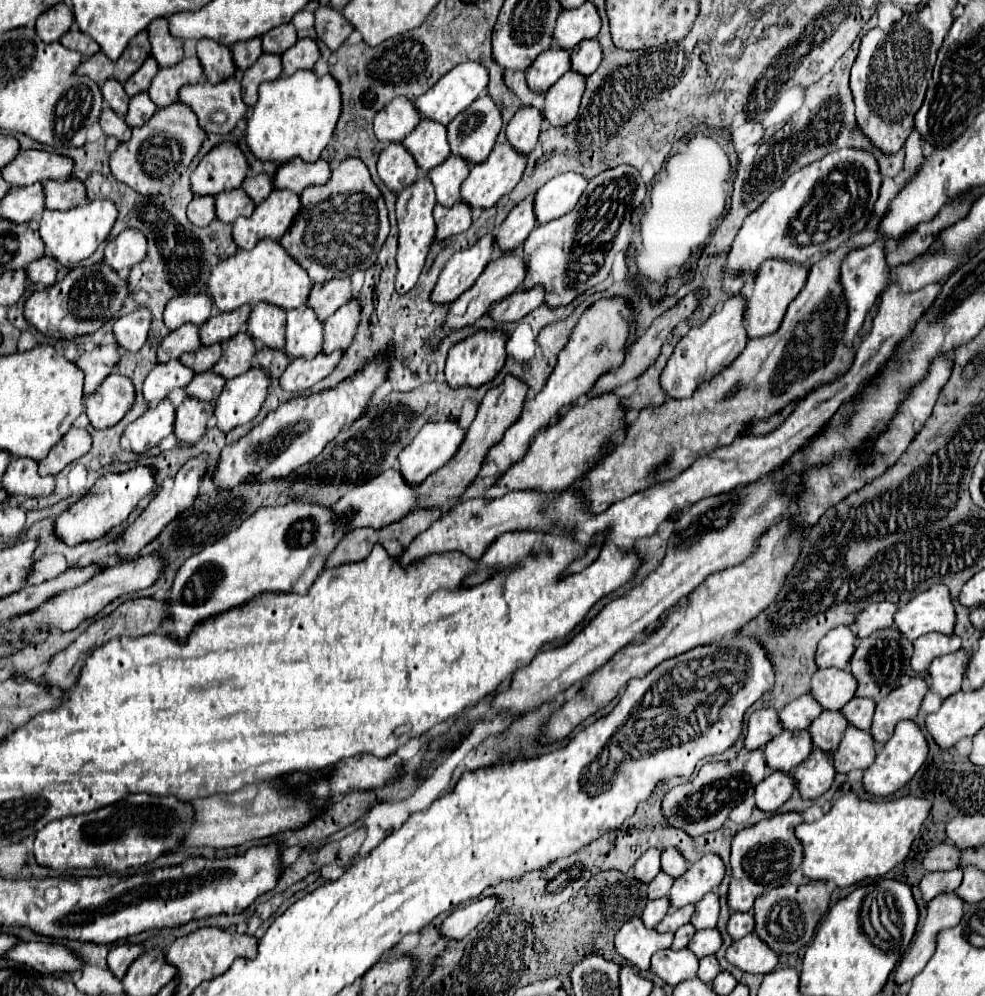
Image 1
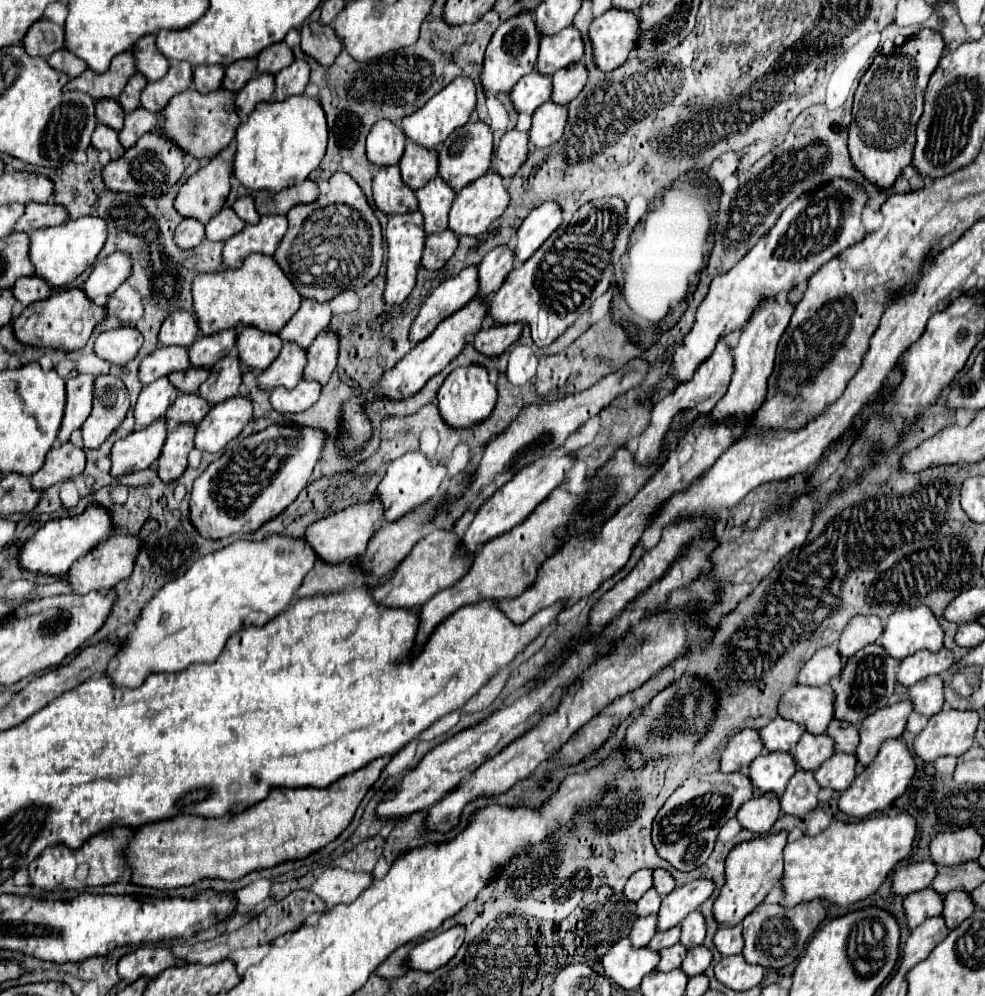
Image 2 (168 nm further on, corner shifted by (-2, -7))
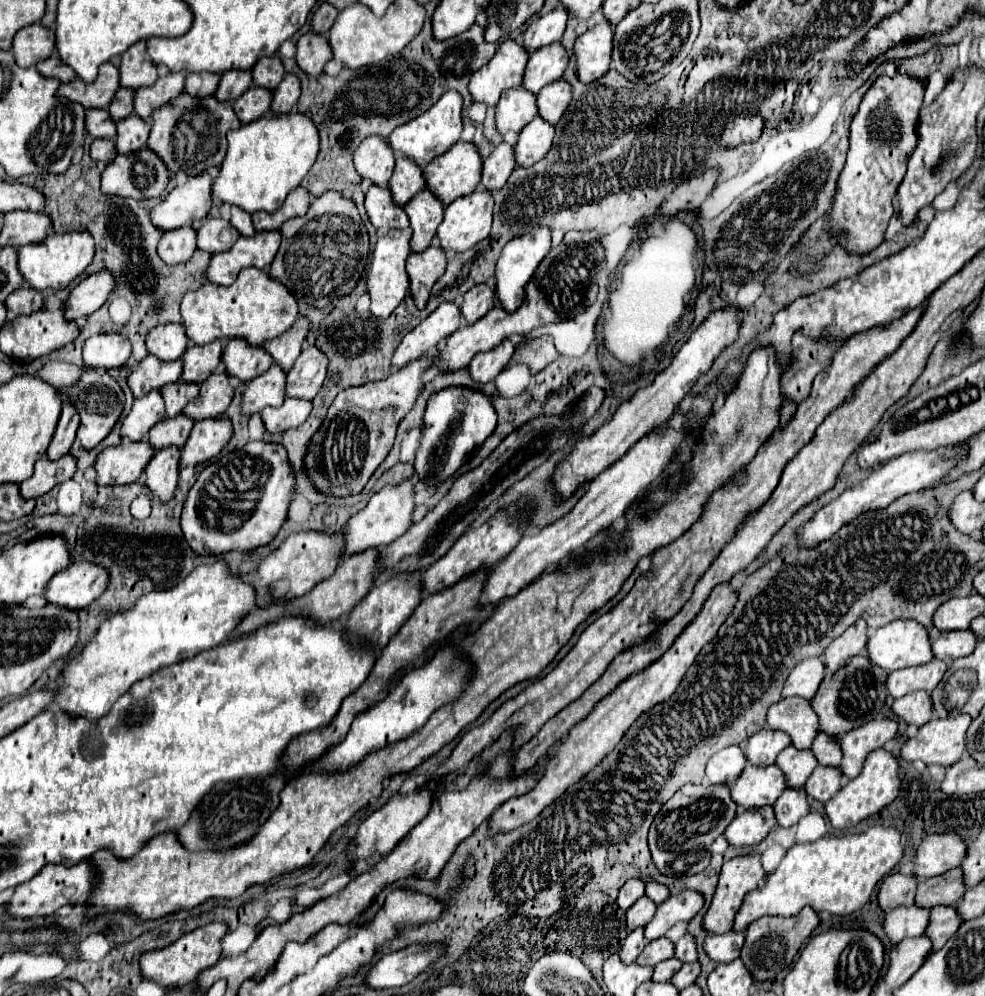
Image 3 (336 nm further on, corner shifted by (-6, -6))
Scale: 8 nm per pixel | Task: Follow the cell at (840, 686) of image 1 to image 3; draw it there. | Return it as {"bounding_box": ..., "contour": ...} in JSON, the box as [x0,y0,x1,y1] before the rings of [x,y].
{"bounding_box":[768,696,818,748],"contour":[[[792,696],[772,704],[768,710],[768,728],[790,734],[796,748],[810,748],[818,734],[818,714],[812,708],[812,700]]]}

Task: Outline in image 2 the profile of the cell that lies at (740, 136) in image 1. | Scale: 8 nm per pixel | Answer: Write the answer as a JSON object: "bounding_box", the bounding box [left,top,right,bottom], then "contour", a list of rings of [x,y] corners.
{"bounding_box":[706,153,738,183],"contour":[[[724,153],[706,169],[706,175],[708,175],[708,179],[720,183],[724,177],[736,173],[736,167],[738,167],[738,155]]]}

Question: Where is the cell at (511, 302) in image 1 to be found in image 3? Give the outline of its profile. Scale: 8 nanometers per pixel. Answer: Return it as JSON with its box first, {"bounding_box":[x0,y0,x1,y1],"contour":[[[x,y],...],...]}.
{"bounding_box":[470,338,514,382],"contour":[[[506,338],[502,340],[498,346],[494,346],[488,352],[478,352],[474,356],[474,360],[470,362],[470,374],[476,382],[492,382],[498,372],[502,372],[502,368],[506,368],[506,364],[510,362],[514,354],[514,344]]]}

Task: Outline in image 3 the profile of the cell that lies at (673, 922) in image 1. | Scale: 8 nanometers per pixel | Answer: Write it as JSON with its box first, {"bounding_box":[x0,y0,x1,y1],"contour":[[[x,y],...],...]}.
{"bounding_box":[636,936,674,966],"contour":[[[662,936],[658,940],[652,940],[644,948],[644,952],[640,952],[636,962],[646,964],[646,966],[656,966],[658,962],[662,962],[662,960],[666,960],[670,956],[674,956],[674,942],[670,938],[666,938],[666,936]]]}

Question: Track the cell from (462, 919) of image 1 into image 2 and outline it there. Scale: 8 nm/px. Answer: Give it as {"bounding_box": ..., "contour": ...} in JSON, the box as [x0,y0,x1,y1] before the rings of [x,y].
{"bounding_box":[404,925,464,973],"contour":[[[456,925],[432,939],[416,943],[404,963],[412,971],[424,971],[424,973],[436,971],[456,955],[462,941],[464,941],[464,927]]]}

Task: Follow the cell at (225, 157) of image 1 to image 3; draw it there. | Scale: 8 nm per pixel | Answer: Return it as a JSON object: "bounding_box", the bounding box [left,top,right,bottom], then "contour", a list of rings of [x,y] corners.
{"bounding_box":[152,172,212,230],"contour":[[[202,172],[186,184],[176,186],[158,206],[152,208],[152,220],[162,230],[174,230],[194,220],[206,218],[212,208],[212,176]]]}

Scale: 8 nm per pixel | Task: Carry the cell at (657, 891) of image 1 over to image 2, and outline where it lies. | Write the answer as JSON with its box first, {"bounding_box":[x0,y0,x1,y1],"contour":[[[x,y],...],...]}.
{"bounding_box":[636,889,662,917],"contour":[[[650,889],[650,891],[646,891],[644,897],[638,901],[636,915],[638,915],[638,917],[646,917],[646,915],[652,915],[652,913],[658,913],[660,903],[662,903],[662,897],[660,897],[654,889]]]}

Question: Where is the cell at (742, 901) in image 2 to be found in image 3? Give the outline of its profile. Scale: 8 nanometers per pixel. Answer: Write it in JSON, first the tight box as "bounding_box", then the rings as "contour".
{"bounding_box":[704,854,766,934],"contour":[[[744,854],[744,856],[736,856],[728,862],[724,862],[722,870],[720,870],[720,882],[716,888],[716,894],[712,898],[712,904],[704,916],[704,928],[706,932],[714,932],[714,934],[724,934],[730,932],[734,926],[734,916],[738,914],[738,908],[742,906],[744,896],[750,890],[760,888],[766,882],[766,870],[760,862],[760,854]]]}

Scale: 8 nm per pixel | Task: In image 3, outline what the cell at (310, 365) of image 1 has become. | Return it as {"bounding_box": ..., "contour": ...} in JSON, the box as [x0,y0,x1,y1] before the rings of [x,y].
{"bounding_box":[260,398,312,432],"contour":[[[286,398],[282,406],[278,408],[264,408],[260,412],[264,424],[266,424],[266,430],[268,432],[282,432],[286,428],[294,428],[298,424],[302,424],[312,412],[312,400],[304,400],[304,398]]]}

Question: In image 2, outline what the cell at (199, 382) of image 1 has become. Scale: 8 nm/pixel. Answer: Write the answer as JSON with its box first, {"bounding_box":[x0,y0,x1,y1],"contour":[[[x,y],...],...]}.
{"bounding_box":[166,395,210,425],"contour":[[[180,395],[174,405],[166,411],[166,421],[170,425],[180,425],[180,423],[192,423],[198,425],[202,421],[202,417],[210,411],[208,403],[198,397],[198,395]]]}

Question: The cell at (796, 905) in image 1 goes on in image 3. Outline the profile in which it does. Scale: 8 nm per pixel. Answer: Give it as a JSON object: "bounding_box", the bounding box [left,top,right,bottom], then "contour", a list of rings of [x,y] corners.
{"bounding_box":[742,908,820,980],"contour":[[[802,908],[798,916],[764,916],[762,920],[754,920],[750,928],[746,930],[746,942],[742,948],[742,960],[746,968],[756,976],[756,980],[772,980],[778,972],[788,968],[802,948],[802,944],[812,936],[816,926],[820,924],[818,914],[812,908]]]}

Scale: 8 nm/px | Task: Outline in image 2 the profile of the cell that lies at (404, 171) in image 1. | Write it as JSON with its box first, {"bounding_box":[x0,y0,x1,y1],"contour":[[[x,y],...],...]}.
{"bounding_box":[372,165,418,215],"contour":[[[398,165],[382,167],[372,179],[374,207],[386,215],[402,215],[418,209],[412,189],[406,189]]]}

